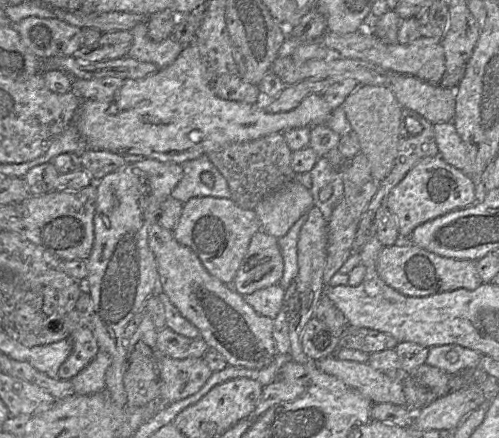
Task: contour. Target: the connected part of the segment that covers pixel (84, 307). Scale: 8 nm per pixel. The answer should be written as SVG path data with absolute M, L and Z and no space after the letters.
M86 278L79 281L79 297L76 302L77 326L69 336L72 352L61 364L57 377L70 380L81 372L99 351L98 342L93 333L93 303Z

